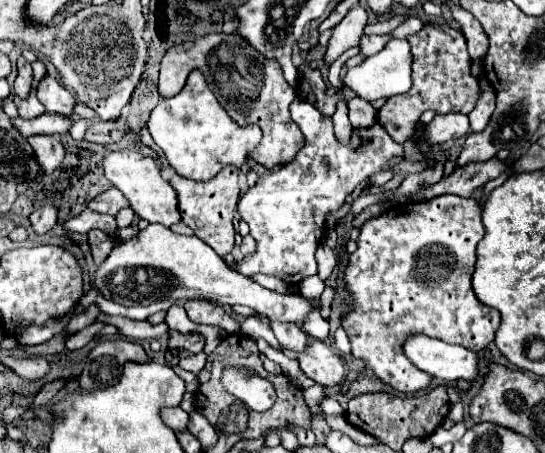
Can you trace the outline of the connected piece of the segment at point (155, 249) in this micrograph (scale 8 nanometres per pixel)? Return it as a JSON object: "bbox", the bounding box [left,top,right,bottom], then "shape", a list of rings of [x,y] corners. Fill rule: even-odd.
{"bbox":[95,224,311,322],"shape":[[[149,224],[127,242],[115,246],[95,270],[95,288],[123,306],[147,306],[155,300],[209,300],[219,304],[241,304],[269,316],[273,322],[301,322],[311,312],[311,302],[301,294],[277,294],[261,288],[251,278],[231,270],[221,256],[197,236],[181,236],[161,224]],[[111,282],[111,286],[109,286]]]}

